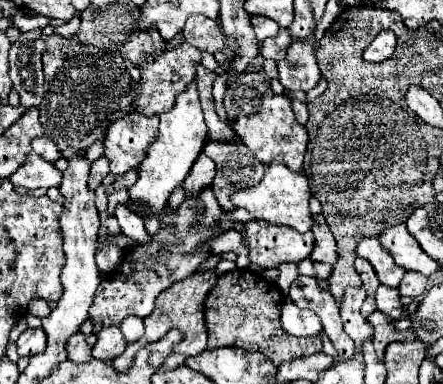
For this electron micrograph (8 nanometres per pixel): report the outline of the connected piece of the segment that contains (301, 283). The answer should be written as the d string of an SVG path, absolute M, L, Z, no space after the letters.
M297 277L289 289L289 297L295 301L295 305L303 309L311 309L313 313L319 315L323 323L323 331L331 339L341 361L353 359L357 347L351 341L351 337L347 337L343 331L343 323L339 321L337 301L331 297L331 293L321 291L321 287L313 277Z

